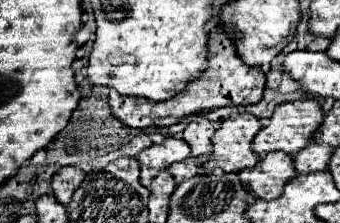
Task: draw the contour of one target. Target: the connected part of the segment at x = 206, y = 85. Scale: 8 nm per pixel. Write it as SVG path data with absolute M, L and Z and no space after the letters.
M212 28L208 34L208 68L192 80L180 94L166 102L150 102L138 96L120 96L116 90L110 90L108 104L112 114L130 128L148 128L148 126L170 126L180 122L184 116L202 114L222 106L248 106L256 104L262 98L266 84L266 76L258 66L246 66L236 58L236 48L232 42L232 34L222 32L220 28Z

